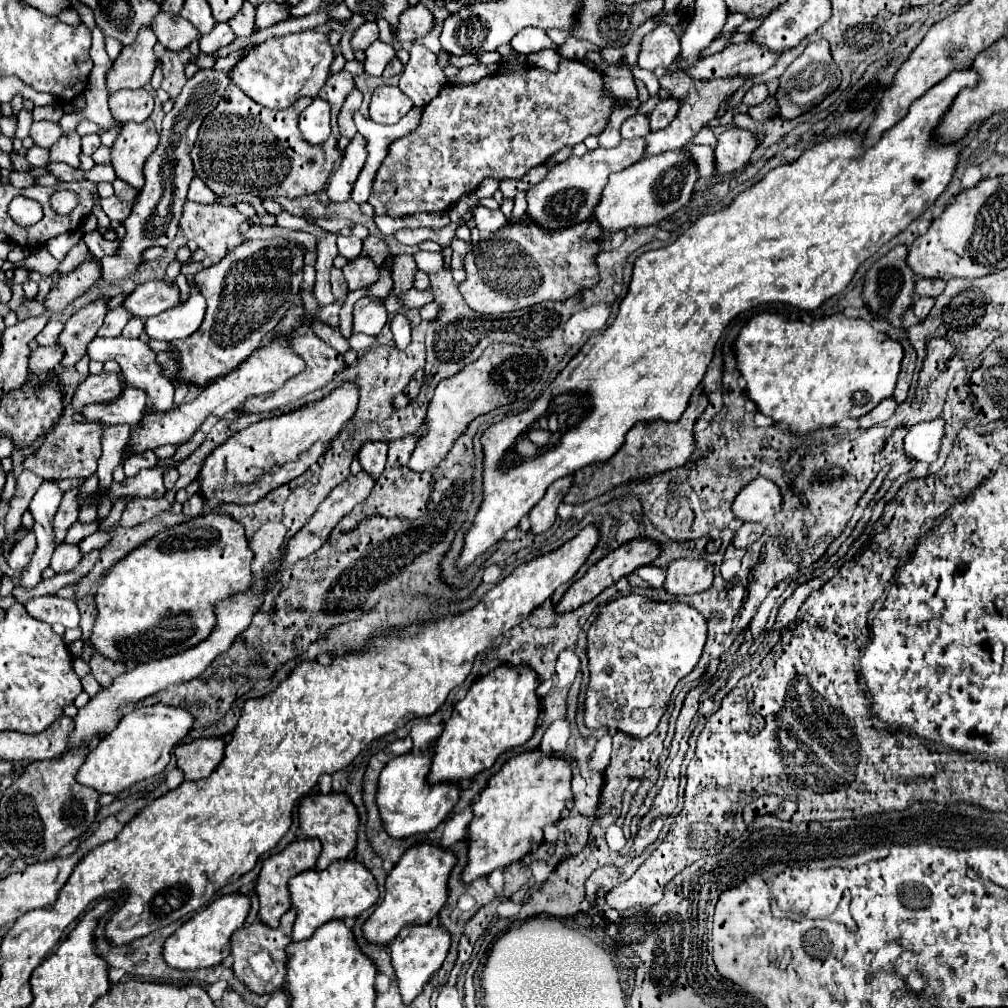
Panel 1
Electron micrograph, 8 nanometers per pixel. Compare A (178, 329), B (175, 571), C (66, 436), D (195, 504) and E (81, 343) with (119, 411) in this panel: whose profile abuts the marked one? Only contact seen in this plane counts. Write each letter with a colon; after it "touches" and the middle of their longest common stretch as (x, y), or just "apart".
A: apart
B: apart
C: touches (93, 422)
D: apart
E: apart

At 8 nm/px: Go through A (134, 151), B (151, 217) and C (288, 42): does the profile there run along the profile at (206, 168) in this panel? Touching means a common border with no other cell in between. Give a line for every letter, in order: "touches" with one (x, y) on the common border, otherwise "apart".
A: apart
B: touches (200, 126)
C: touches (263, 105)

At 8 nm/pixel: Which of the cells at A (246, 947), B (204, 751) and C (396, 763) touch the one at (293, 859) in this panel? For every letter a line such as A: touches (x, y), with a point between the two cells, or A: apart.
A: touches (279, 921)
B: apart
C: apart

